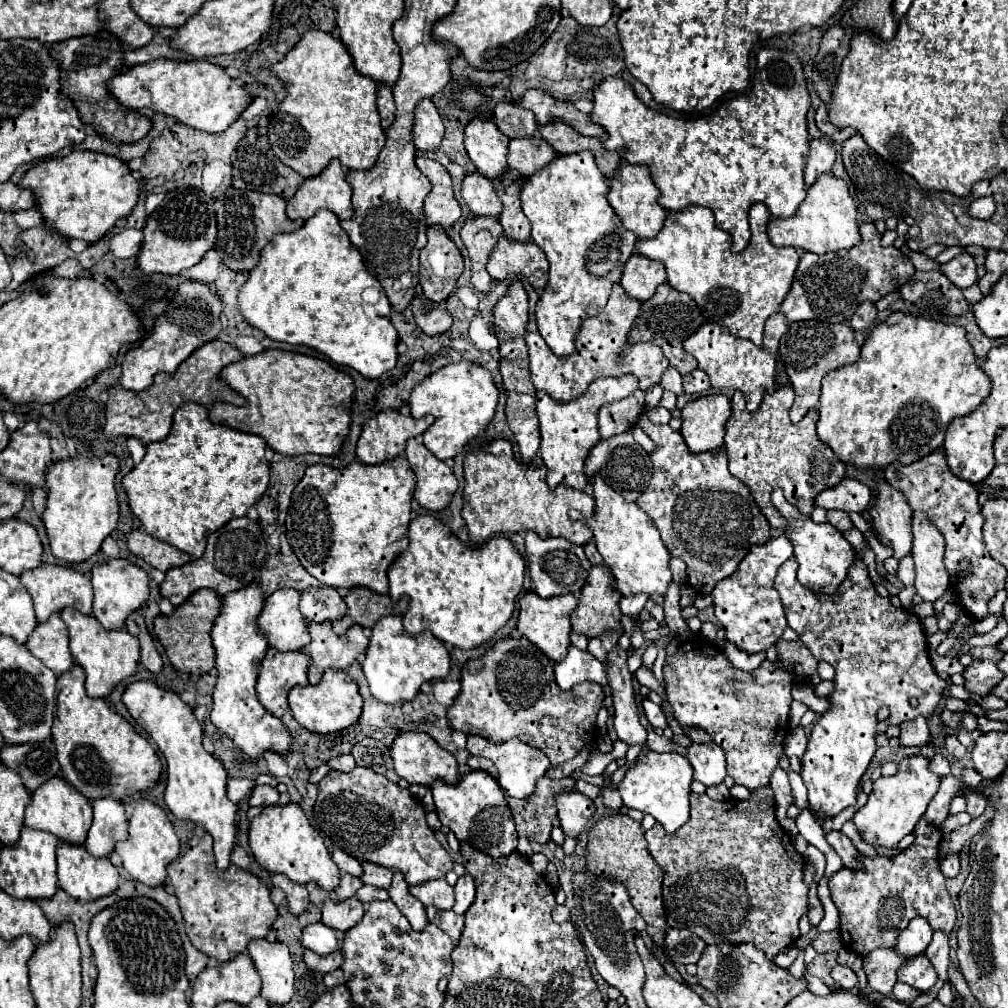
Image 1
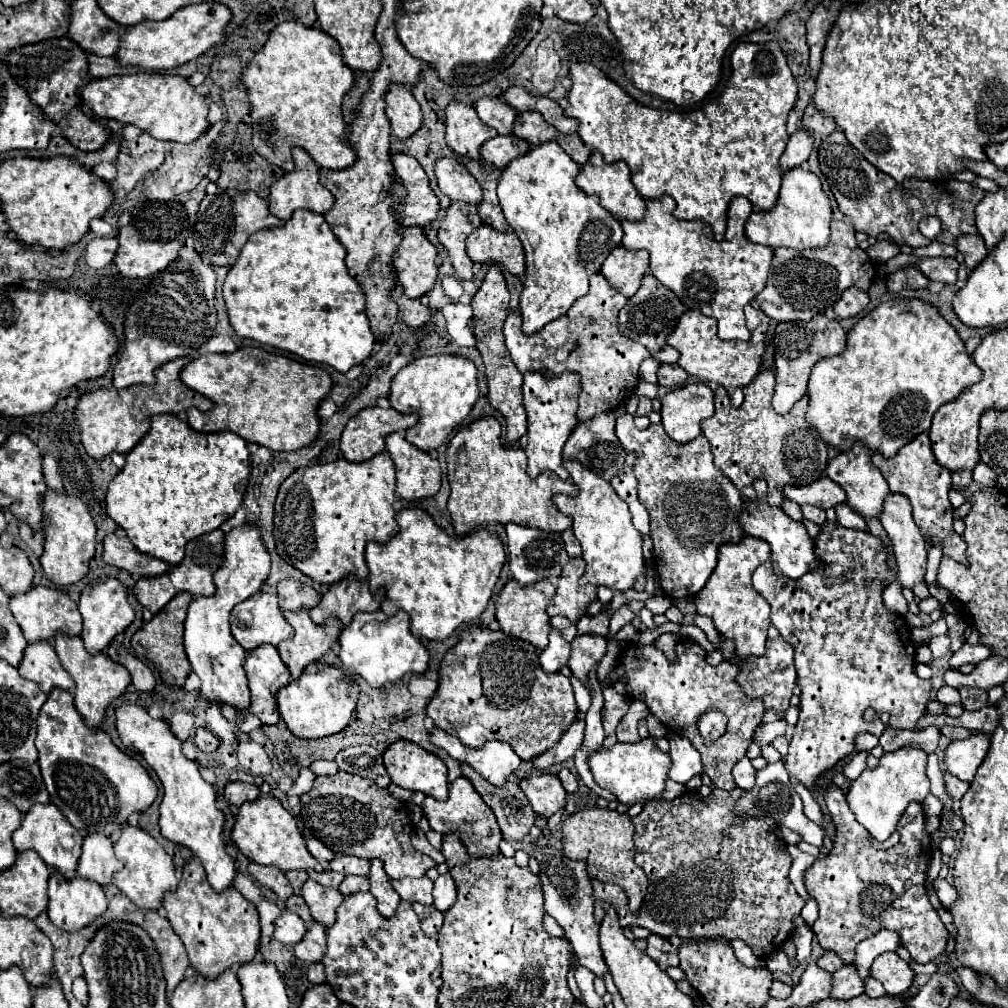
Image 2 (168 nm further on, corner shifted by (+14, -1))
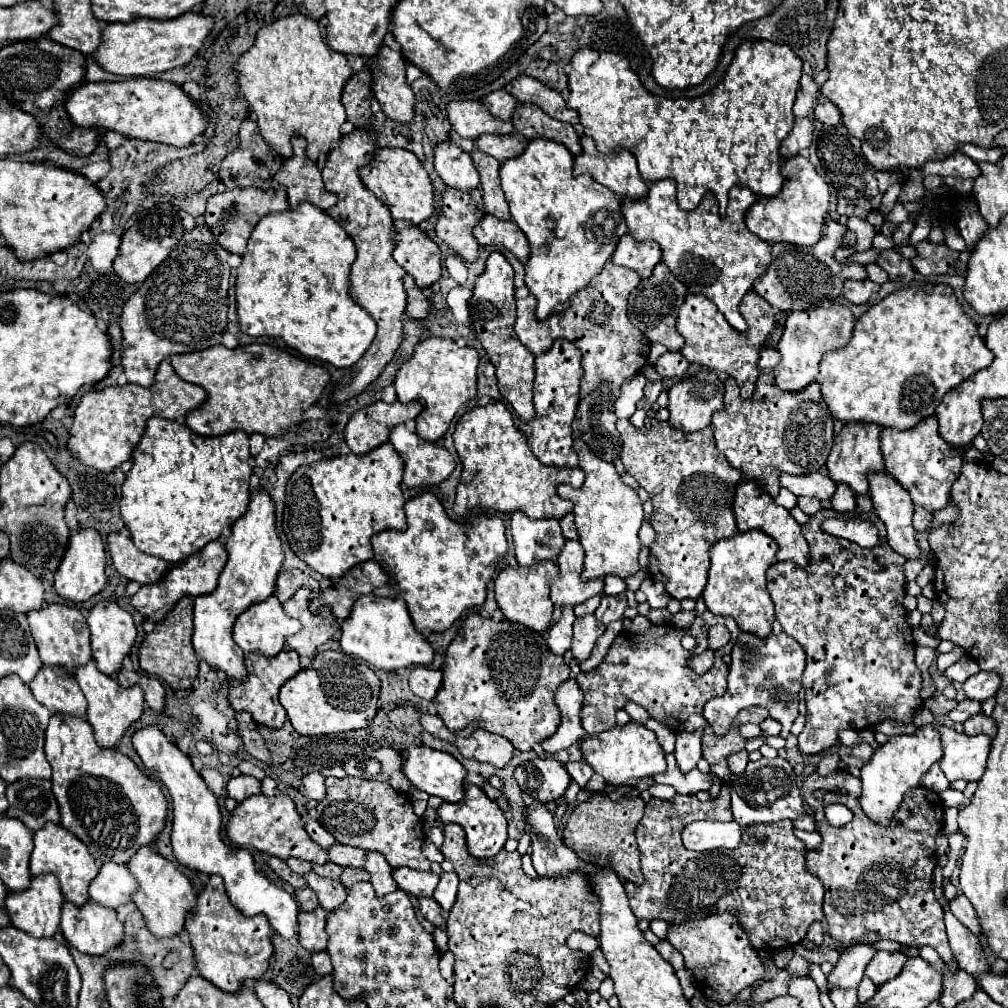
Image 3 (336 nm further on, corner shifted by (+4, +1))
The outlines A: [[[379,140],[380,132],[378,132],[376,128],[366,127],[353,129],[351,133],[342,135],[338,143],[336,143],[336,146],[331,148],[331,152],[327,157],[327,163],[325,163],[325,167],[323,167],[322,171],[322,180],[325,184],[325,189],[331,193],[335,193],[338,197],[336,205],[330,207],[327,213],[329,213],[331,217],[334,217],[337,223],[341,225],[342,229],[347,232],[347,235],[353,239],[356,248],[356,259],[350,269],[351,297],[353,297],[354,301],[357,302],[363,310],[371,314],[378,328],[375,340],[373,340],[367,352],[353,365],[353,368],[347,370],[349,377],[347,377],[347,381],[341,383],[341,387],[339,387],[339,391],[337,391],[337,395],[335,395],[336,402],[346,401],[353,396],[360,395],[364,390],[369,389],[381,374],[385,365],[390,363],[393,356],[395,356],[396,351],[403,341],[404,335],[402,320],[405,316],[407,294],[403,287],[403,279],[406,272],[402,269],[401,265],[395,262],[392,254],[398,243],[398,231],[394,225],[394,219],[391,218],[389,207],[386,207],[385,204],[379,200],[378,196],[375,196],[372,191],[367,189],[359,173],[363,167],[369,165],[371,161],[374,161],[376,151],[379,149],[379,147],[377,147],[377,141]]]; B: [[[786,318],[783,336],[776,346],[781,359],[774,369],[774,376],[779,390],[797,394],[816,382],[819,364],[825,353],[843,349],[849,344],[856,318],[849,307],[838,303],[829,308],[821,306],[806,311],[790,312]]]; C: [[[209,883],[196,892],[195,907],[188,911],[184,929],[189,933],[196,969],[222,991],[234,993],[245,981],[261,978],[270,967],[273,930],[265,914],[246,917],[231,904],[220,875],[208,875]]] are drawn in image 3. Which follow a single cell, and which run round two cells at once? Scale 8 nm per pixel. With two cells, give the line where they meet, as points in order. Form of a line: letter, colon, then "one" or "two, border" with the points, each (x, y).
A: one
B: one
C: one

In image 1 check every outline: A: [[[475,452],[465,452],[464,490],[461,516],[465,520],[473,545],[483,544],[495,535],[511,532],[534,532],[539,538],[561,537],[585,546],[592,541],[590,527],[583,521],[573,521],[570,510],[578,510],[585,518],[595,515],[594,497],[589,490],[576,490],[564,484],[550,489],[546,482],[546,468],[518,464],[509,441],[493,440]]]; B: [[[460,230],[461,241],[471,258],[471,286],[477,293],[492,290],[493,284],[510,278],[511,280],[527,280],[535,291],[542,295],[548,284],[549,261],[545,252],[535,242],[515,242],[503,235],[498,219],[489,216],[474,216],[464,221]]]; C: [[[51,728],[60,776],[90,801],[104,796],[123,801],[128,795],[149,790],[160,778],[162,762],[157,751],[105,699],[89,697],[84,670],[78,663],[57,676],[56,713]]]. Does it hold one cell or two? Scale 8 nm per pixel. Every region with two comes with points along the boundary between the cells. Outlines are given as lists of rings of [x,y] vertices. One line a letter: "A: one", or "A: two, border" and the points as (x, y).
A: one
B: two, border (502, 234), (493, 245), (486, 263), (486, 271), (493, 283)
C: one

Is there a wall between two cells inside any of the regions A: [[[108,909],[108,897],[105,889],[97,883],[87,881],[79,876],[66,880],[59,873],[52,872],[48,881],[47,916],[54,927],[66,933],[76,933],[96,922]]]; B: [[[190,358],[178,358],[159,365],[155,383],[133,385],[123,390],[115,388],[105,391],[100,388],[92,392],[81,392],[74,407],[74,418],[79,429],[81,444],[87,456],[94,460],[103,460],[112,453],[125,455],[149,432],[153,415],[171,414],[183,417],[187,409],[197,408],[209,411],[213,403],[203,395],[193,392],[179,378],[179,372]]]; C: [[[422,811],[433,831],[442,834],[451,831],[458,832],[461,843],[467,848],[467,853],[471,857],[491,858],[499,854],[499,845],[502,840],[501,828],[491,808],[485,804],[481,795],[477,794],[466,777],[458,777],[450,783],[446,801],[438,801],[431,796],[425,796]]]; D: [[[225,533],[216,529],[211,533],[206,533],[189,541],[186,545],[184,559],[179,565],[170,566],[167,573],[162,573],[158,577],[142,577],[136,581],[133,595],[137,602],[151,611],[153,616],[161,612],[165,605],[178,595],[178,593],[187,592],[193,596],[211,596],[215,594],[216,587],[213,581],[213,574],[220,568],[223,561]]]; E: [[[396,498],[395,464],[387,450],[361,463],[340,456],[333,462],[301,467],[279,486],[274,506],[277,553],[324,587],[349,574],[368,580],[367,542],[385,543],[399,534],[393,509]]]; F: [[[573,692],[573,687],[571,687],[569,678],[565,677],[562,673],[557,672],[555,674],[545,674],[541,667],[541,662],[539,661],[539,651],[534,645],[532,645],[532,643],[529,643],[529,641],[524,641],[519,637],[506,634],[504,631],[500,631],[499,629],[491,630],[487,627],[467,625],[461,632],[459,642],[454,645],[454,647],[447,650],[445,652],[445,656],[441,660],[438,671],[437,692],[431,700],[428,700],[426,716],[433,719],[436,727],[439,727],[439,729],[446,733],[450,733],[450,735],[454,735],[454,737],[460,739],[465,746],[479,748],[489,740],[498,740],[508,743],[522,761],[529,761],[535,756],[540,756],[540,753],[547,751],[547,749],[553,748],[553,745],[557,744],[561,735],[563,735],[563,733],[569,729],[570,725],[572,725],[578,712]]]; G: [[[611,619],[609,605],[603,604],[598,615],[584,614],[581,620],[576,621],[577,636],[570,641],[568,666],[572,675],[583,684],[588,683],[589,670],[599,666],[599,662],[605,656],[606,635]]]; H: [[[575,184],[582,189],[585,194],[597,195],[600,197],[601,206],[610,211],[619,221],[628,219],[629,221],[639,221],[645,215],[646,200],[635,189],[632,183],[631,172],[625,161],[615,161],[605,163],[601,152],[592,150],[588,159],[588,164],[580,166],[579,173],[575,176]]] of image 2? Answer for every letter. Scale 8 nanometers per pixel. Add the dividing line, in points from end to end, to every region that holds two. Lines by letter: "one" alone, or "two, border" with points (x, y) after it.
A: one
B: one
C: one
D: one
E: one
F: one
G: two, border (577, 634), (591, 633), (605, 637)
H: one

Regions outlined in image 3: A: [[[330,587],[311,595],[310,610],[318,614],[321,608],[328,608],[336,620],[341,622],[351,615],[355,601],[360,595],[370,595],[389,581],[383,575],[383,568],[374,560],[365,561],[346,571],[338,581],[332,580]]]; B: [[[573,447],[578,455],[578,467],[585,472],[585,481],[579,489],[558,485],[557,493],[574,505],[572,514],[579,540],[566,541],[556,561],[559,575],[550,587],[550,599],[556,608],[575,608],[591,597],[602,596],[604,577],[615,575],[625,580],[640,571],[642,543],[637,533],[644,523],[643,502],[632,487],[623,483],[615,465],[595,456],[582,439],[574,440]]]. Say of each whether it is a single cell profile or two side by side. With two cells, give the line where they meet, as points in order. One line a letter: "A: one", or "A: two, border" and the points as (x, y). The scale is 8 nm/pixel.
A: one
B: two, border (578, 540), (584, 550), (580, 575), (585, 580), (597, 577), (603, 578)

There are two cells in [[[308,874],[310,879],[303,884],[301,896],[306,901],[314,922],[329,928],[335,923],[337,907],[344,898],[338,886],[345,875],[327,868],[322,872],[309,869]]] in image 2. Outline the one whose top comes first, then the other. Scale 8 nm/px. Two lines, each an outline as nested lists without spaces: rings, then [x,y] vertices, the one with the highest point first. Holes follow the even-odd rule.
[[[315,869],[308,870],[309,878],[316,881],[317,884],[321,884],[326,888],[338,888],[341,884],[341,880],[345,878],[343,873],[335,872],[324,869],[322,872],[315,871]]]
[[[310,878],[303,884],[301,896],[306,901],[314,922],[326,928],[335,923],[337,907],[344,898],[339,888],[326,888]]]

